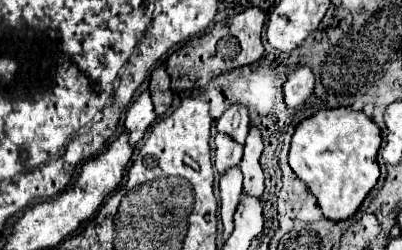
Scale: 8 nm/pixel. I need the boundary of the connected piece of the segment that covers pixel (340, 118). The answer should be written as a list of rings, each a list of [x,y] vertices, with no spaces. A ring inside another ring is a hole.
[[[352,108],[320,110],[296,126],[288,162],[294,174],[316,196],[322,214],[332,222],[342,222],[356,214],[380,176],[376,162],[380,144],[380,128],[364,112],[354,112]]]

